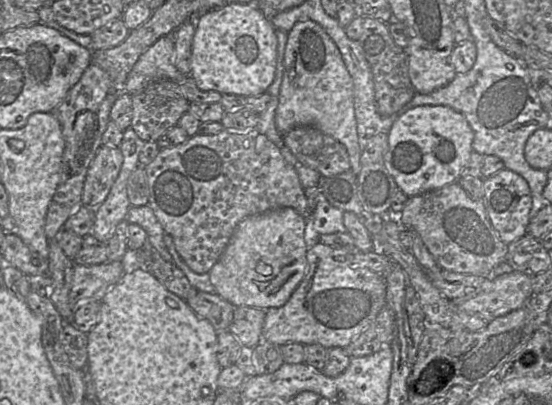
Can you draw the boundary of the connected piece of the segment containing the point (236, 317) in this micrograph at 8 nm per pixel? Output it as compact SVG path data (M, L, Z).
M235 307L229 331L236 336L242 346L255 348L262 339L265 311L256 307Z

